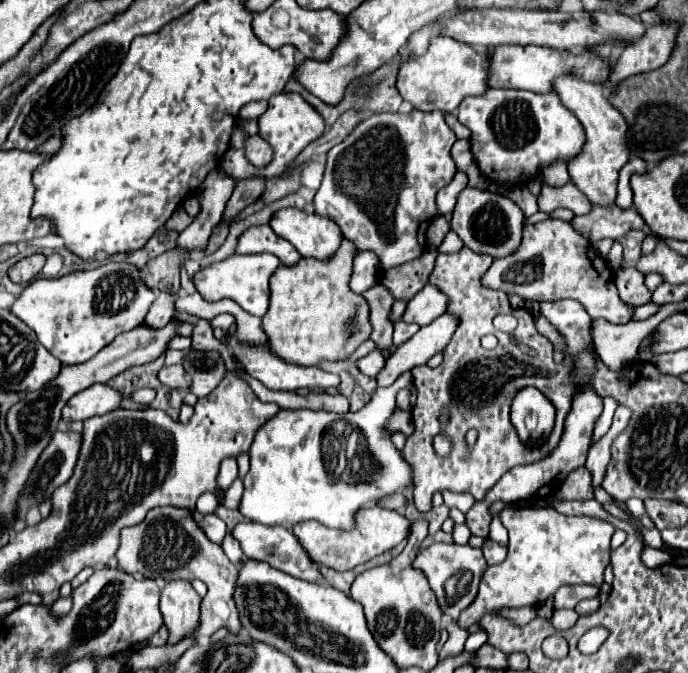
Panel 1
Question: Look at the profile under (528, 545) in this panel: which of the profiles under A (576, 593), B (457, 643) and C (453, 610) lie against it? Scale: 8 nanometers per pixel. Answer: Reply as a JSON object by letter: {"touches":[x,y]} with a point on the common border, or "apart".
{"A":{"touches":[576,584]},"B":{"touches":[460,625]},"C":{"touches":[475,596]}}

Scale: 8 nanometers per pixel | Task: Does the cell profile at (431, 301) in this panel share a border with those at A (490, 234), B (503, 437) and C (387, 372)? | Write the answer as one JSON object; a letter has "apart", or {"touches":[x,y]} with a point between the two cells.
{"A":"apart","B":{"touches":[443,293]},"C":{"touches":[434,319]}}

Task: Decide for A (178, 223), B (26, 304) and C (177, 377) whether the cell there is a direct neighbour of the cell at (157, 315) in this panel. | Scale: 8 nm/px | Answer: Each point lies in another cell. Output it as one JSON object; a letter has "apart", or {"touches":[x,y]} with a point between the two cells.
{"A":"apart","B":{"touches":[149,308]},"C":"apart"}

